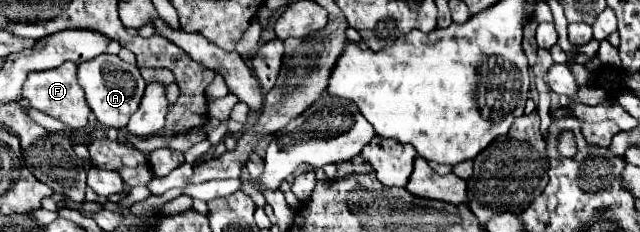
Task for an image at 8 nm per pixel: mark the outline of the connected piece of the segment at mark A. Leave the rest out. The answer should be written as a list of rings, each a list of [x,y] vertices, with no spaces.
[[[98,56],[92,62],[82,62],[78,66],[78,82],[86,92],[88,106],[92,108],[94,116],[102,124],[116,128],[118,140],[124,140],[122,130],[126,128],[130,116],[138,110],[142,94],[144,94],[144,86],[146,86],[140,72],[136,70],[136,66],[130,66],[130,78],[120,78],[120,72],[126,72],[126,70],[128,70],[128,66],[120,58],[116,58],[116,62],[114,62],[112,56]]]

